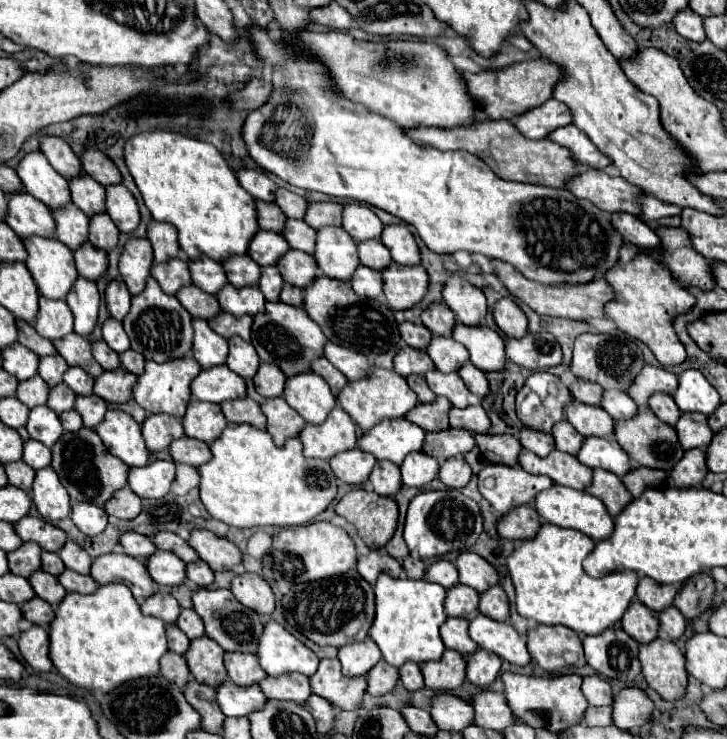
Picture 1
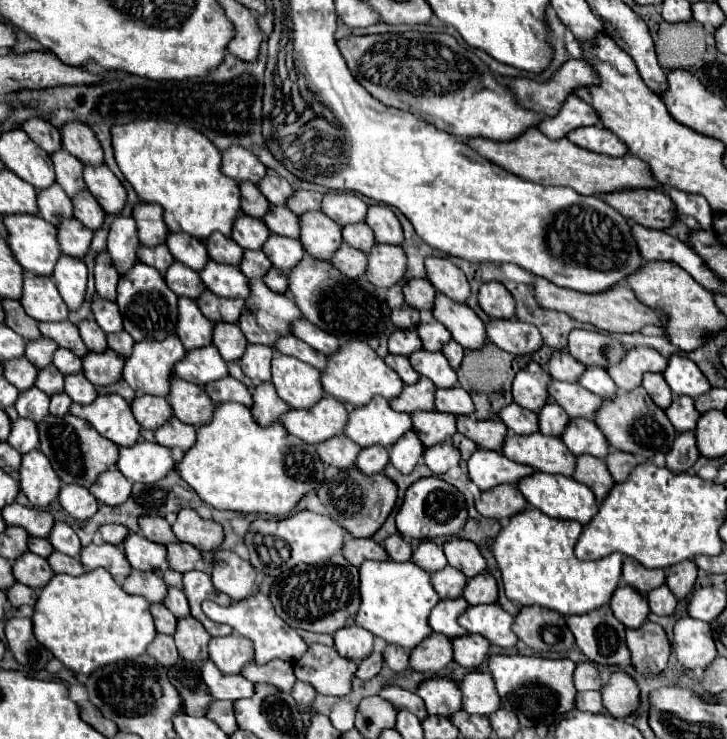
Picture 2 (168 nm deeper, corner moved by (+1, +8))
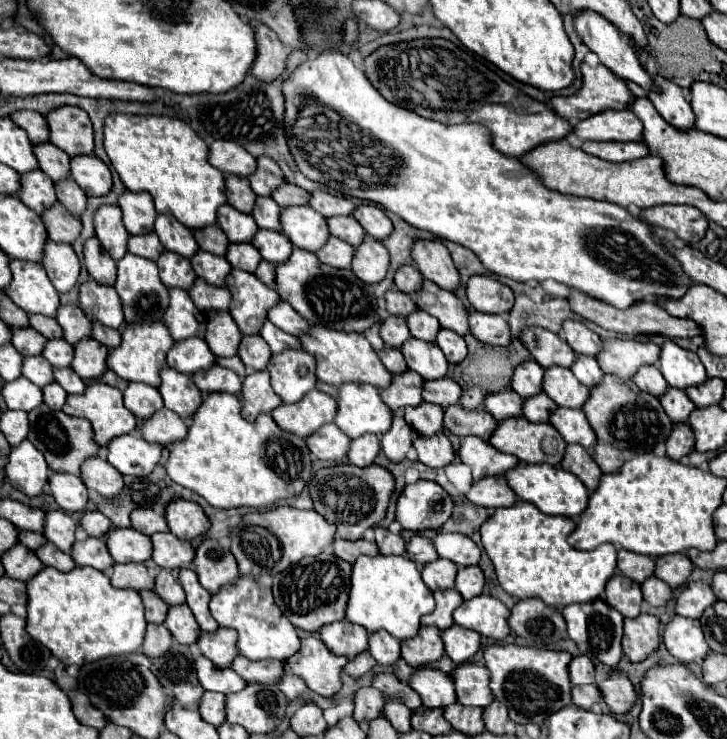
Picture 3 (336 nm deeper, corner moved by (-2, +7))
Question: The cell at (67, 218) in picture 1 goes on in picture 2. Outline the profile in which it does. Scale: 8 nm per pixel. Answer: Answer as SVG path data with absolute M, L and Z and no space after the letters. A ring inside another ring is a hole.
M59 184L41 190L37 194L37 204L41 218L51 222L53 226L59 226L63 218L73 218L73 200L63 192Z

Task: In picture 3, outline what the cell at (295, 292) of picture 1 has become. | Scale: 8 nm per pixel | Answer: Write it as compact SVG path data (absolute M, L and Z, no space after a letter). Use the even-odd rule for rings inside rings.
M260 261L260 265L258 265L258 271L254 271L254 275L262 281L262 283L266 283L266 285L272 285L274 283L274 265L270 263L270 261Z

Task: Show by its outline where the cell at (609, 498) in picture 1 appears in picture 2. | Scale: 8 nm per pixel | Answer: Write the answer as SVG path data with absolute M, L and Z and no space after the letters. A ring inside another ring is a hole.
M577 456L577 470L573 476L577 482L589 486L595 494L597 500L603 500L611 488L615 486L615 480L611 476L611 472L607 472L607 464L601 458L595 456Z

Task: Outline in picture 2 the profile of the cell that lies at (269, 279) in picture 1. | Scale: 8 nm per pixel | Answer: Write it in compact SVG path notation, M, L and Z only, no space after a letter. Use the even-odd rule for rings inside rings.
M245 250L245 256L243 256L243 262L241 262L241 272L247 276L247 278L263 278L265 272L271 268L271 260L267 260L265 252L261 250Z

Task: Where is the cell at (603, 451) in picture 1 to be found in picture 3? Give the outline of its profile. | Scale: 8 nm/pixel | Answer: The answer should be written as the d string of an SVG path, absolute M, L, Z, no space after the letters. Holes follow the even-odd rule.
M558 407L558 409L554 409L554 413L550 413L550 423L558 429L558 433L562 435L562 439L566 443L578 443L588 451L596 443L594 431L586 423L586 417L584 417L582 409L562 409L562 407Z

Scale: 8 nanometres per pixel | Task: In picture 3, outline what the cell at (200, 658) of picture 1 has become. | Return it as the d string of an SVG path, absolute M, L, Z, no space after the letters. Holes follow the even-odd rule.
M184 603L182 605L170 605L170 613L166 615L164 625L174 635L174 639L182 645L192 645L200 633L198 623L194 621L194 617L190 615L190 609Z

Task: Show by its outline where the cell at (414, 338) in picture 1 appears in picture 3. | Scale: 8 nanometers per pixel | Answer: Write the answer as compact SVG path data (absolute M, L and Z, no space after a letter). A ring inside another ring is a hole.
M398 289L386 291L384 295L386 299L386 309L390 315L410 315L412 311L416 311L416 303L412 301L412 297L408 293L402 293Z

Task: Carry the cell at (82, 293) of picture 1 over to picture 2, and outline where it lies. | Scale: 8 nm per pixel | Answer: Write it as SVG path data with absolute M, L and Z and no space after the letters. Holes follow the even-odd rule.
M63 254L55 266L53 282L59 282L59 294L69 310L79 310L85 302L87 290L87 266L83 264L83 260Z

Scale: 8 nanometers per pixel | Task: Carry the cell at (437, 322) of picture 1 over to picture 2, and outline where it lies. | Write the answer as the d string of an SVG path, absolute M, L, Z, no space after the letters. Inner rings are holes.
M423 278L409 280L403 286L403 294L405 294L405 302L417 310L431 310L435 296L437 296L433 284L429 280L423 280Z

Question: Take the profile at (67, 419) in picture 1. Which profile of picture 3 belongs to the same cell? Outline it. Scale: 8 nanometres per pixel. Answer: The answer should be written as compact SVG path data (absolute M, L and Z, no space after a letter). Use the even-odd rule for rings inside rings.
M50 383L42 387L42 393L44 393L44 403L52 409L62 409L62 405L66 403L66 395L68 395L58 383Z

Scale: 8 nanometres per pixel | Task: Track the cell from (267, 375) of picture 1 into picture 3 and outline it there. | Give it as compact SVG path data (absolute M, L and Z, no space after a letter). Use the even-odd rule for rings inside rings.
M244 335L242 343L238 347L238 357L250 371L262 371L262 369L266 369L268 361L272 357L272 351L260 335L250 335L250 337Z

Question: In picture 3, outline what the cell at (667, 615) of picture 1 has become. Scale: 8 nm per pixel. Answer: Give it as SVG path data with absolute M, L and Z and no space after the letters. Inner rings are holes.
M656 575L648 577L640 587L644 593L644 601L648 601L650 605L664 605L672 597L672 589Z

